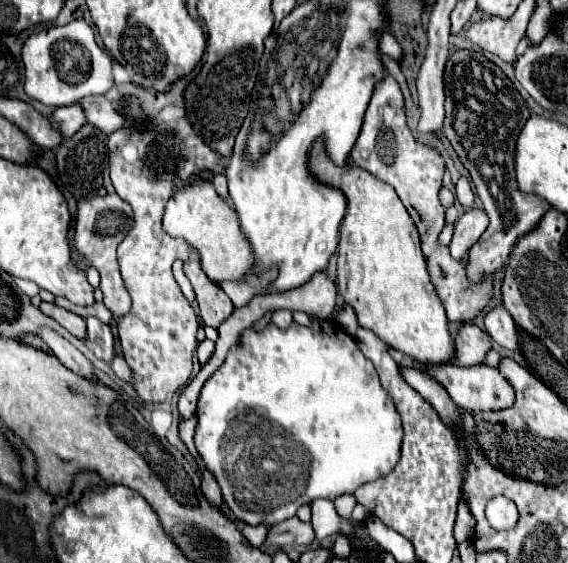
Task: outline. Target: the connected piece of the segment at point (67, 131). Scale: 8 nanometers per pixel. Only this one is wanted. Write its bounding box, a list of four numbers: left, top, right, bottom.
[50,103,86,139]

